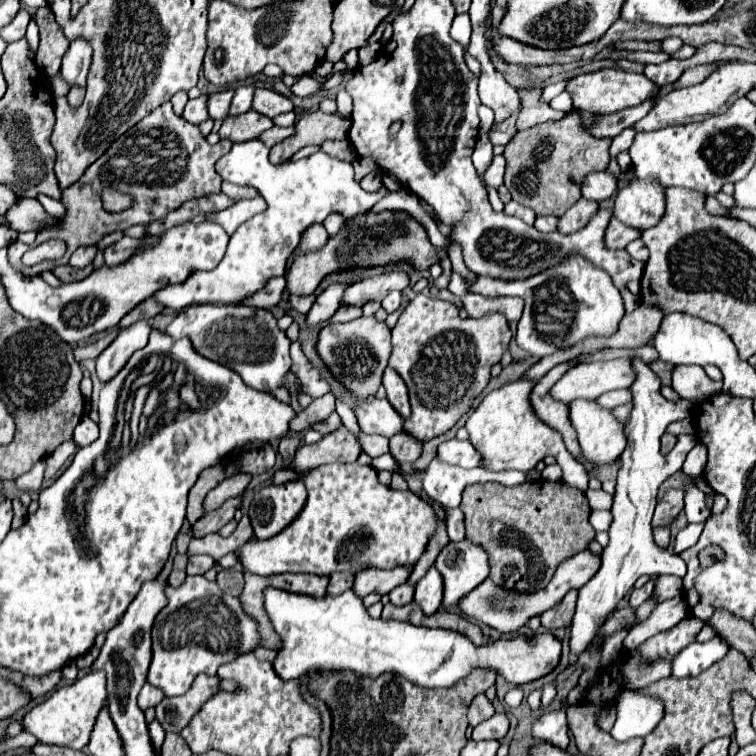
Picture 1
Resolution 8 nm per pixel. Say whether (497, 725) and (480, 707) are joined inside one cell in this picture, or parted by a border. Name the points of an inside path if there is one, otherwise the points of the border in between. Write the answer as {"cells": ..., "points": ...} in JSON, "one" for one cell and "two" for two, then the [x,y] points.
{"cells":"two","points":[[474,728],[478,726],[478,724],[484,722],[484,720],[488,720],[488,718],[494,716],[494,714],[496,714],[497,712]]}

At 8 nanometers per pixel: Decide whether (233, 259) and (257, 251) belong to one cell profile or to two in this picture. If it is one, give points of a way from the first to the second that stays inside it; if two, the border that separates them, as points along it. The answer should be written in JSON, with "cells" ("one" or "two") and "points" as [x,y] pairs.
{"cells":"one","points":[[245,261]]}

